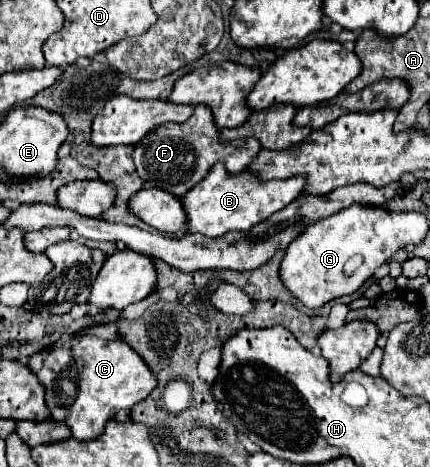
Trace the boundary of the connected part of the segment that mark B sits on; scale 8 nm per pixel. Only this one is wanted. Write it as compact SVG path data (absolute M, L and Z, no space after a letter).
M213 166L207 176L181 196L191 234L199 232L209 238L225 236L227 232L249 232L255 224L265 222L271 214L291 204L301 196L301 178L289 182L257 182L253 174L225 174L225 166Z

